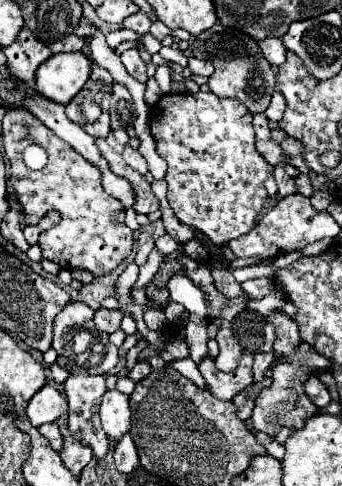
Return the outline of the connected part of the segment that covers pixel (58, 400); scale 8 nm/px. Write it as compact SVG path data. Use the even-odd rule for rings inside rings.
M45 385L43 389L39 389L37 395L31 397L25 413L31 421L31 425L39 427L43 423L53 423L61 415L65 415L67 413L67 401L59 393L59 389L55 389L53 385Z

